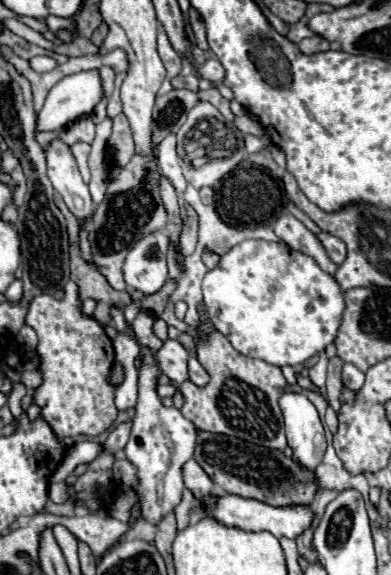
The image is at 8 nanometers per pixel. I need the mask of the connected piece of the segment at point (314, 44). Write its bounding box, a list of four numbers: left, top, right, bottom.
[298,36,330,54]

